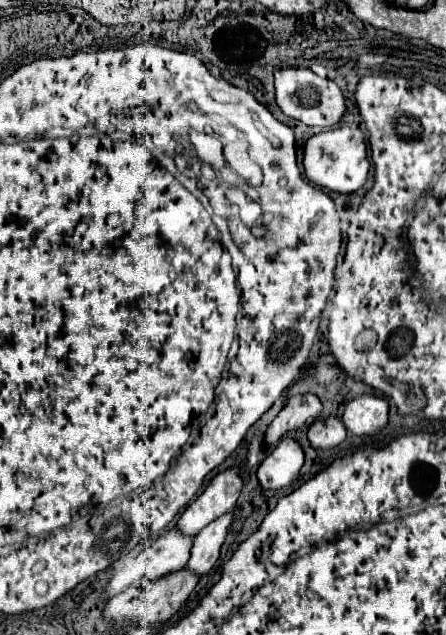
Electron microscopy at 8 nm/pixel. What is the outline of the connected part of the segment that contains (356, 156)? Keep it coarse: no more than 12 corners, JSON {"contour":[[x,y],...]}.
{"contour":[[338,127],[304,145],[306,177],[336,193],[370,173],[364,133]]}

